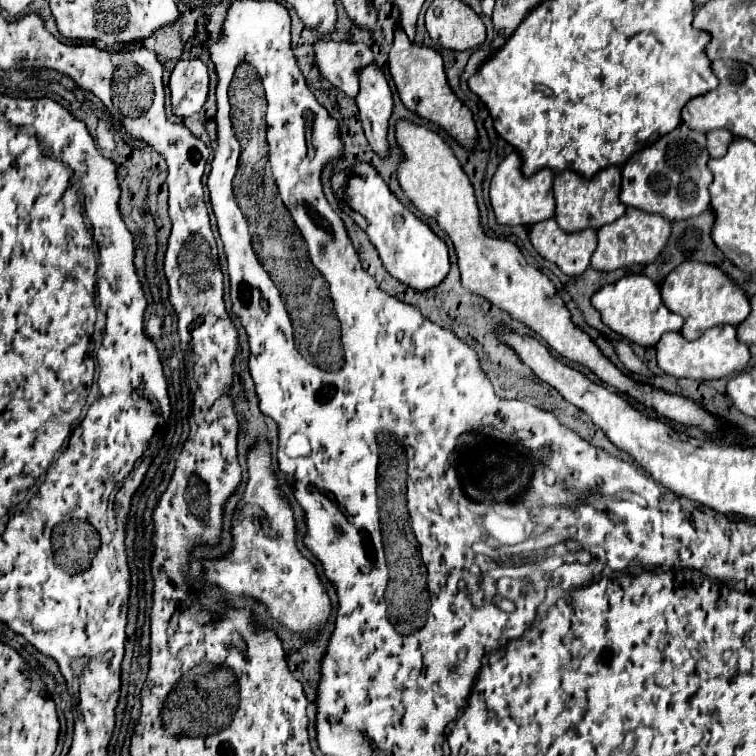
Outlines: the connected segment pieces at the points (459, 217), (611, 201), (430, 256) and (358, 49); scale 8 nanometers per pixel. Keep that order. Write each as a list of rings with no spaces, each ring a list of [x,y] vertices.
[[[407,118],[397,120],[395,124],[395,140],[401,148],[403,160],[397,166],[397,178],[401,182],[401,188],[405,194],[411,198],[411,202],[425,214],[437,220],[437,224],[447,232],[455,246],[457,254],[457,264],[461,272],[461,280],[465,288],[471,292],[477,292],[485,296],[491,304],[497,304],[505,312],[511,314],[511,318],[527,324],[533,332],[537,332],[551,350],[567,358],[569,362],[579,362],[581,366],[587,366],[591,372],[595,372],[605,384],[627,392],[647,408],[653,408],[657,414],[685,424],[685,426],[697,426],[705,430],[711,436],[721,436],[719,420],[713,418],[709,412],[705,412],[697,402],[675,396],[675,394],[665,394],[649,384],[637,384],[629,376],[617,370],[615,364],[611,364],[599,348],[593,344],[593,340],[579,330],[571,322],[571,314],[565,308],[557,288],[551,284],[551,280],[539,272],[537,268],[529,266],[521,254],[521,250],[507,240],[499,238],[489,238],[481,230],[479,222],[479,208],[475,202],[473,186],[463,172],[457,156],[453,150],[447,146],[447,142],[431,128],[415,124]]]
[[[619,166],[603,168],[589,180],[581,180],[581,176],[577,176],[575,172],[569,172],[569,170],[555,174],[553,194],[555,194],[555,202],[557,202],[555,220],[557,220],[559,228],[565,232],[577,232],[577,230],[585,230],[585,228],[599,230],[603,224],[615,222],[627,210],[627,206],[621,204],[621,200],[619,200],[619,190],[621,190],[621,168]]]
[[[357,162],[345,172],[345,184],[341,188],[343,200],[351,210],[345,210],[347,216],[359,224],[371,244],[377,248],[387,272],[399,278],[403,284],[415,290],[431,290],[449,274],[449,254],[447,244],[429,228],[425,220],[415,216],[407,206],[403,206],[397,196],[389,190],[385,180],[369,162]]]
[[[321,38],[313,44],[315,62],[319,72],[335,84],[349,98],[357,94],[357,70],[363,64],[373,62],[373,52],[363,42],[335,42],[331,38]]]

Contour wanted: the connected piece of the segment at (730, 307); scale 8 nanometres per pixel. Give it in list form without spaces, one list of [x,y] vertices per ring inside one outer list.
[[[693,262],[679,264],[661,282],[661,300],[671,312],[683,316],[685,324],[681,328],[681,334],[687,340],[695,340],[697,336],[701,336],[701,332],[717,324],[737,326],[741,324],[741,320],[745,320],[745,316],[749,316],[747,294],[713,264],[693,264]]]

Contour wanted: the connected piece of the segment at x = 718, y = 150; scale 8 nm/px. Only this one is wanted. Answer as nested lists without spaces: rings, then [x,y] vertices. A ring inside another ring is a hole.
[[[711,130],[707,134],[707,152],[709,152],[709,156],[711,158],[721,158],[727,152],[731,140],[733,140],[733,136],[731,136],[729,130]]]

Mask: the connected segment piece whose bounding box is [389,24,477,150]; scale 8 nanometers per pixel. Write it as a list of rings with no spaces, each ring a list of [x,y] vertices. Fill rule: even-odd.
[[[399,24],[395,26],[395,38],[393,38],[393,46],[389,52],[389,72],[391,72],[391,78],[397,86],[397,92],[403,104],[411,112],[445,128],[461,146],[469,150],[477,146],[477,132],[475,132],[471,110],[449,88],[441,54],[429,46],[409,40]]]

